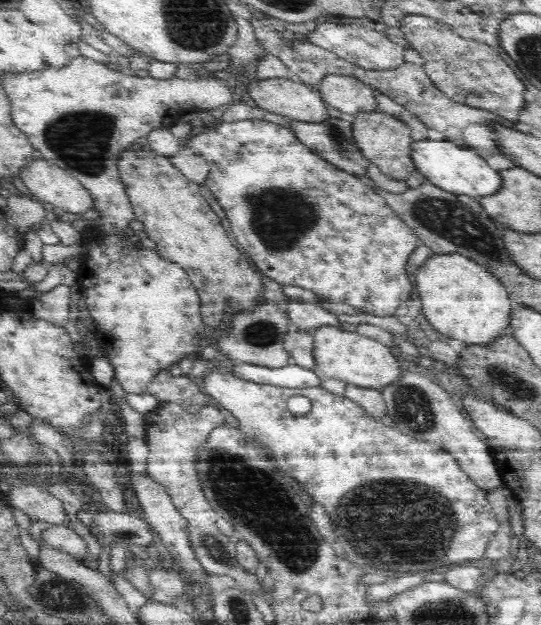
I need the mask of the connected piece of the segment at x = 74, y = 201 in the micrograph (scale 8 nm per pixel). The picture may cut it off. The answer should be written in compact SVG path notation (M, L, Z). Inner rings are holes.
M44 157L31 161L19 176L34 198L45 200L64 212L85 214L92 208L89 191L68 171L44 160Z

